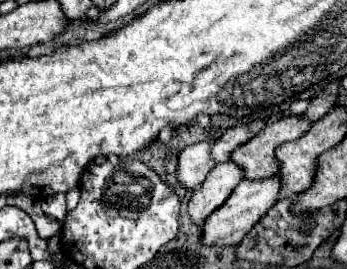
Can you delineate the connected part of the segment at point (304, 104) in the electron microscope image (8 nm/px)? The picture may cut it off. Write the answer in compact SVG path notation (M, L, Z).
M307 99L303 101L302 100L294 101L294 103L292 103L291 106L287 110L285 110L279 115L279 119L285 116L300 116L304 114L304 112L309 106L310 100L311 99Z

